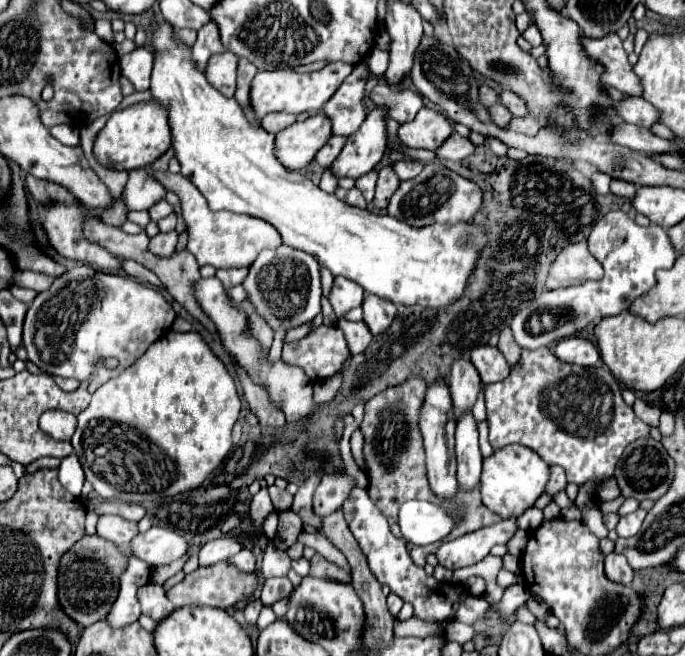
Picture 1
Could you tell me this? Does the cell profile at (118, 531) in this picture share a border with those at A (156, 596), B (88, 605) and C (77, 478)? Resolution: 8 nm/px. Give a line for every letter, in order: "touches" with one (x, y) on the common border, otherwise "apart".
A: apart
B: touches (111, 542)
C: apart

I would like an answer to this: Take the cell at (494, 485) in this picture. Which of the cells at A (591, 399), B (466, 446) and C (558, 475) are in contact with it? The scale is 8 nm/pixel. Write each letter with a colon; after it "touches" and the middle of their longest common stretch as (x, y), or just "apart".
A: touches (526, 447)
B: touches (481, 470)
C: touches (548, 479)

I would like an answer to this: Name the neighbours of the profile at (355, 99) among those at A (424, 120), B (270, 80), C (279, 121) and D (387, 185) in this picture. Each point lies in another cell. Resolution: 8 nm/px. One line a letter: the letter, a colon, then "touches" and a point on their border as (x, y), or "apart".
A: apart
B: touches (337, 89)
C: apart
D: apart

